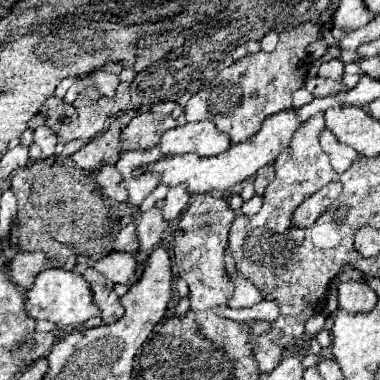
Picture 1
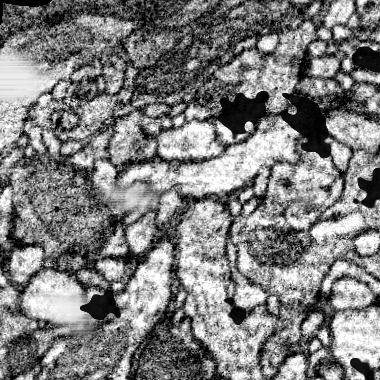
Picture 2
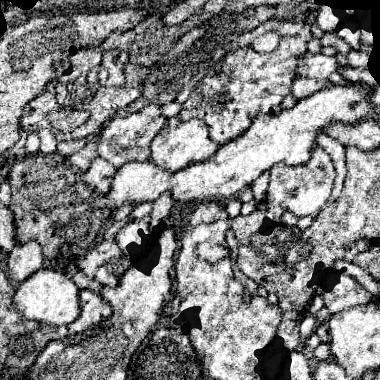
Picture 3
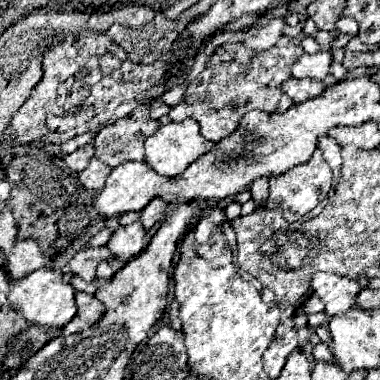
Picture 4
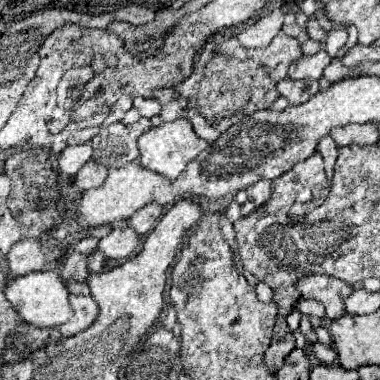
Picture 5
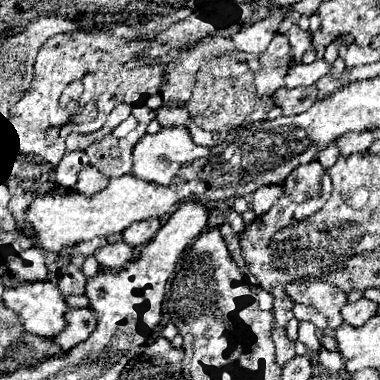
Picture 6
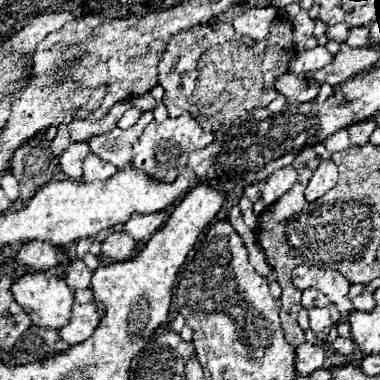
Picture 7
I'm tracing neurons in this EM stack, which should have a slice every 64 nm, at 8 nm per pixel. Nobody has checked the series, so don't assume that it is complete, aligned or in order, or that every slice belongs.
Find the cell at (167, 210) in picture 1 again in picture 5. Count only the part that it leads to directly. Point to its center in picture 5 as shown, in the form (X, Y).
(143, 221)

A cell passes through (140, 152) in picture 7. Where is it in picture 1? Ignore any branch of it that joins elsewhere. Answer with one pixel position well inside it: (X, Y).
(202, 137)

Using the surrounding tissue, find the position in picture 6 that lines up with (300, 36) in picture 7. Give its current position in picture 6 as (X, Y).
(294, 50)

